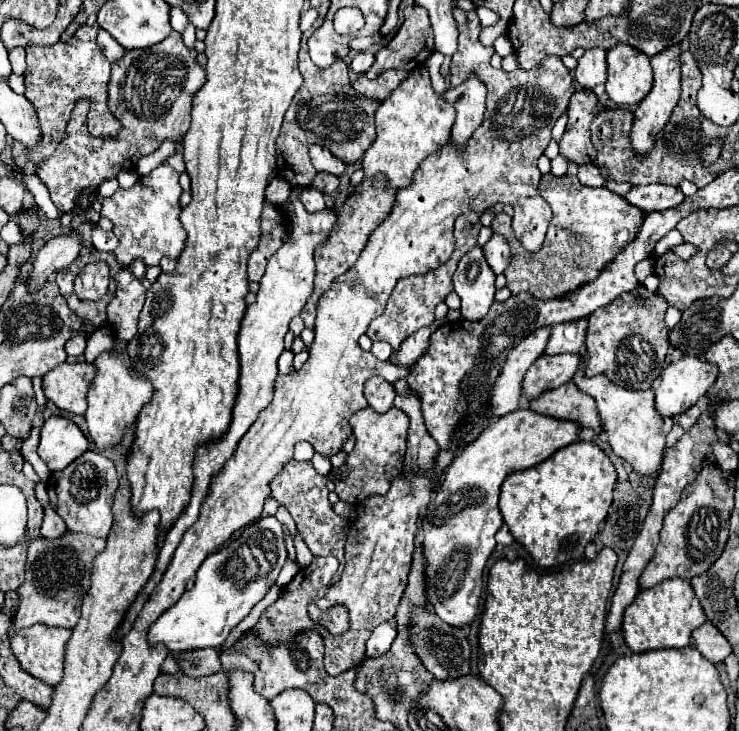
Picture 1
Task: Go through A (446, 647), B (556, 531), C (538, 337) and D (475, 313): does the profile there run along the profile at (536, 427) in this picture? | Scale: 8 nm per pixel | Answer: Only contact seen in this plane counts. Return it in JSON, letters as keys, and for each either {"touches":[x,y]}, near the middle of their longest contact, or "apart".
{"A":{"touches":[443,620]},"B":{"touches":[525,469]},"C":{"touches":[506,413]},"D":"apart"}

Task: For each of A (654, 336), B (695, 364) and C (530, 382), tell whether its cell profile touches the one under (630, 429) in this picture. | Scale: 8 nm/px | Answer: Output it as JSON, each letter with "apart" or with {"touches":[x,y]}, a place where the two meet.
{"A":{"touches":[607,376]},"B":{"touches":[657,410]},"C":{"touches":[577,367]}}

